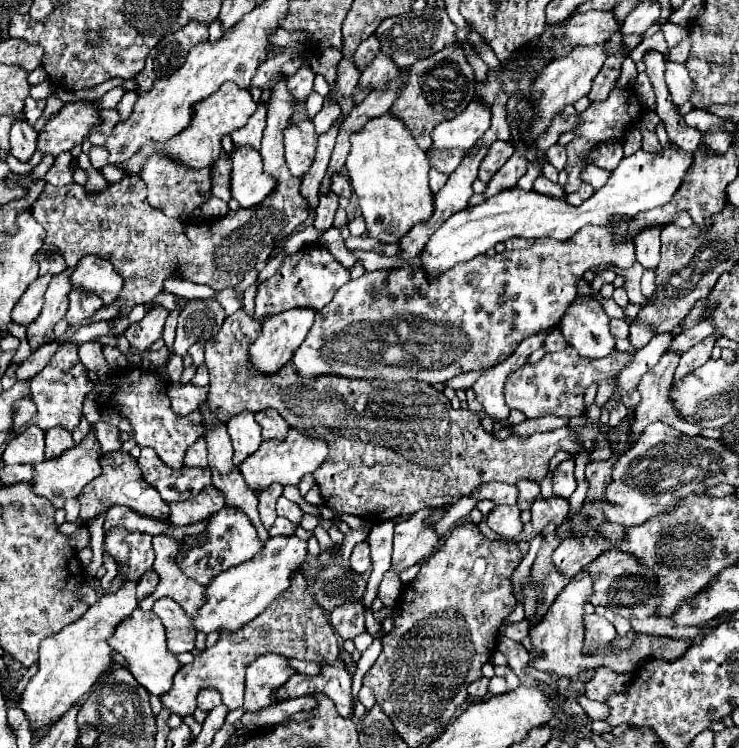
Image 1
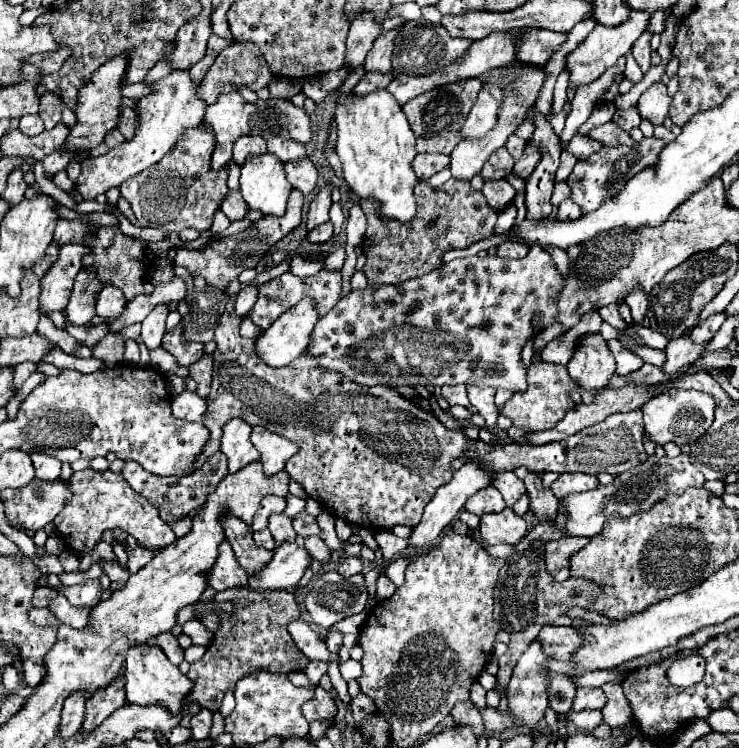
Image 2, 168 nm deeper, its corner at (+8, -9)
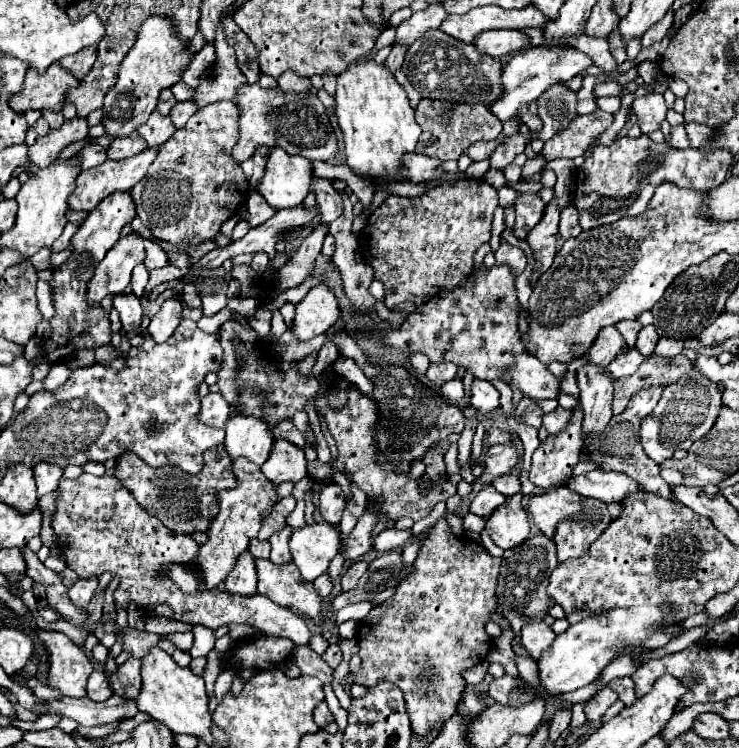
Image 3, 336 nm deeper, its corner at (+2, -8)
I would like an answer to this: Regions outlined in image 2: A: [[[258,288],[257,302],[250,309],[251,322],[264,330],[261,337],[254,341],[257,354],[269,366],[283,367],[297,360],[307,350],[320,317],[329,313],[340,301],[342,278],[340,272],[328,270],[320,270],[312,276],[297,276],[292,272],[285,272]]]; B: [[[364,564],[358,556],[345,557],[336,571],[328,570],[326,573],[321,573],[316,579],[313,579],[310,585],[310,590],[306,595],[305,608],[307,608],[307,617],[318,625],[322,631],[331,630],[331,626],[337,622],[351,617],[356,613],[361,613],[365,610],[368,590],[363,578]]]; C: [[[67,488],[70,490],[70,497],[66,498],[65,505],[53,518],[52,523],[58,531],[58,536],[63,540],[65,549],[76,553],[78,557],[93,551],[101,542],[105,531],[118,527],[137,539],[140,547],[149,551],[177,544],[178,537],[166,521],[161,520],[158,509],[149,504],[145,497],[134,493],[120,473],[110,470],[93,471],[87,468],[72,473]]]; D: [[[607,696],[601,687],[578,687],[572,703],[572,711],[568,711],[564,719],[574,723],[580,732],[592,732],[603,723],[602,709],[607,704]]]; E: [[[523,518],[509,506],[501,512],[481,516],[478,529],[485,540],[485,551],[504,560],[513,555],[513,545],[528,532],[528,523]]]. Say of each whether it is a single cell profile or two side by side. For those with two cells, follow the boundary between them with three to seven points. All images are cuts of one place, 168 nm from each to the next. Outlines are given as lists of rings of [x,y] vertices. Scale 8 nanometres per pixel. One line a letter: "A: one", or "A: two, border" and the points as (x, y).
A: two, border (320, 316), (317, 313), (314, 300), (310, 296), (304, 296), (264, 330)
B: two, border (335, 571), (345, 578), (362, 571)
C: one
D: two, border (572, 710), (595, 709), (600, 711)
E: two, border (485, 543), (496, 544), (498, 542), (505, 542), (512, 545)

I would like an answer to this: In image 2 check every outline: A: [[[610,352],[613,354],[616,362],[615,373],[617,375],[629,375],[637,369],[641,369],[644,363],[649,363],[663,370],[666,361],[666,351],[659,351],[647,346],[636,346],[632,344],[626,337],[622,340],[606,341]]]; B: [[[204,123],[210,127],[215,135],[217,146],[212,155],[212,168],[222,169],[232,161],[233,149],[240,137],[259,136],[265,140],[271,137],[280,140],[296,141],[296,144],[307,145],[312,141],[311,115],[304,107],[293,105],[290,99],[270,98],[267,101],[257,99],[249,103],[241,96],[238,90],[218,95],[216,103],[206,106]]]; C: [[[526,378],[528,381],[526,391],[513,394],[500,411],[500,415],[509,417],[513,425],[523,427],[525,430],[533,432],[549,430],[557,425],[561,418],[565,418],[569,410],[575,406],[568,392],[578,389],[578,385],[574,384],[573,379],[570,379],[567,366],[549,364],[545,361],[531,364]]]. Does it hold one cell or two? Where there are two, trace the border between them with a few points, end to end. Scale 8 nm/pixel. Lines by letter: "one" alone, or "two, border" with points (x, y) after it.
A: two, border (620, 341), (632, 351), (644, 362)
B: one
C: one

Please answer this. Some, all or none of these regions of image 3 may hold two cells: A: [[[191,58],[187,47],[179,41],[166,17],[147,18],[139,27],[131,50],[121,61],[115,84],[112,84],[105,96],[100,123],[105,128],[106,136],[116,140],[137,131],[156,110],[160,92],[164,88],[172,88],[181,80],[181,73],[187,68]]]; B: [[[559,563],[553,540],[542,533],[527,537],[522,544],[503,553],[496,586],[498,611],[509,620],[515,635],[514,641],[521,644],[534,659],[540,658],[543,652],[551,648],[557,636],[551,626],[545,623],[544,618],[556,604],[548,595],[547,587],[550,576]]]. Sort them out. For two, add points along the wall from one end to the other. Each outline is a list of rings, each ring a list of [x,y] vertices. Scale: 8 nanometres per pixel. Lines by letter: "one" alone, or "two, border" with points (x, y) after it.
A: one
B: two, border (544, 621), (526, 623), (519, 630), (522, 644)

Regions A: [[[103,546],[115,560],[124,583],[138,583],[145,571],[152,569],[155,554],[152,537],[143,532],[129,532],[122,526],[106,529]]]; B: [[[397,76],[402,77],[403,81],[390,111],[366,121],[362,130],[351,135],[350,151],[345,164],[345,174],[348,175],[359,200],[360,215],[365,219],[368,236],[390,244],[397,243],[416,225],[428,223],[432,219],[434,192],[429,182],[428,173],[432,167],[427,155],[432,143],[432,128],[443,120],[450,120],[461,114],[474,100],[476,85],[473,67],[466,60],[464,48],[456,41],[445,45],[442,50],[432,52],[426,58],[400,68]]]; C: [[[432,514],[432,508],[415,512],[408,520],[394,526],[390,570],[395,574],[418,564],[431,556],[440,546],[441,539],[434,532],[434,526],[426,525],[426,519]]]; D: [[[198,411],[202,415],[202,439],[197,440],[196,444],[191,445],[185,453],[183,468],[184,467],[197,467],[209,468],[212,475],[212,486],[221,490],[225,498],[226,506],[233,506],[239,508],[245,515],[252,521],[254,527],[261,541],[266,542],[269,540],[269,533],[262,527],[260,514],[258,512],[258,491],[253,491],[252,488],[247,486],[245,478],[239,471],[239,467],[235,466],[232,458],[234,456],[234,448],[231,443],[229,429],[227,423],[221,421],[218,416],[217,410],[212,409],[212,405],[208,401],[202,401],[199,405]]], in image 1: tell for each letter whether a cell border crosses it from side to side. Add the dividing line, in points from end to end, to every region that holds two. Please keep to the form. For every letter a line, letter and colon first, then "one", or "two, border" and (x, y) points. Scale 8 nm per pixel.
A: one
B: two, border (390, 110), (410, 133), (416, 144), (426, 153)
C: one
D: two, border (202, 439), (207, 449), (208, 466)

